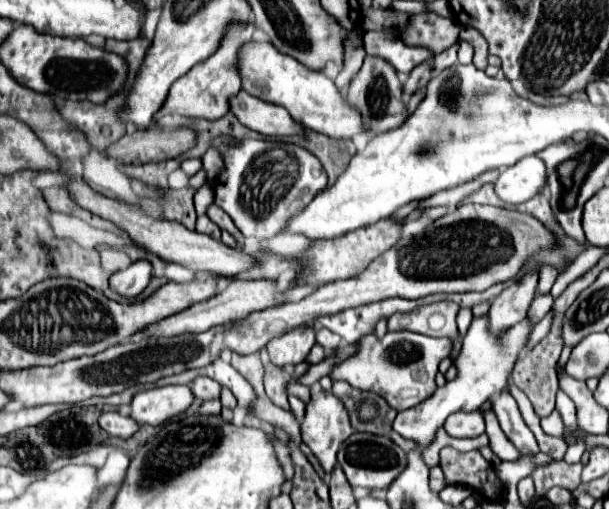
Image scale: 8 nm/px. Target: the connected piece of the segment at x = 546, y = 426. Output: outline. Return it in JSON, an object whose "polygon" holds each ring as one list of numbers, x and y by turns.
{"polygon":[[554,411,552,415,548,415,548,417,544,417,542,419,542,429,548,433,548,435,554,435,554,437,560,437,562,435,562,429,564,429,564,425,562,425,562,419,560,419,560,415]]}

